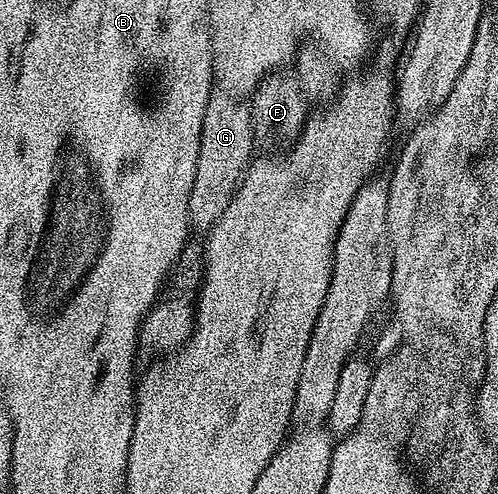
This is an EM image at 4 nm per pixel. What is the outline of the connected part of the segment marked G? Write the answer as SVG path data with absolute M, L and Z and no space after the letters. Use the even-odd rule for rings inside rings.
M214 90L207 101L207 113L203 115L201 152L189 202L189 225L194 232L212 231L219 217L223 217L254 155L255 140L248 102L242 96Z

